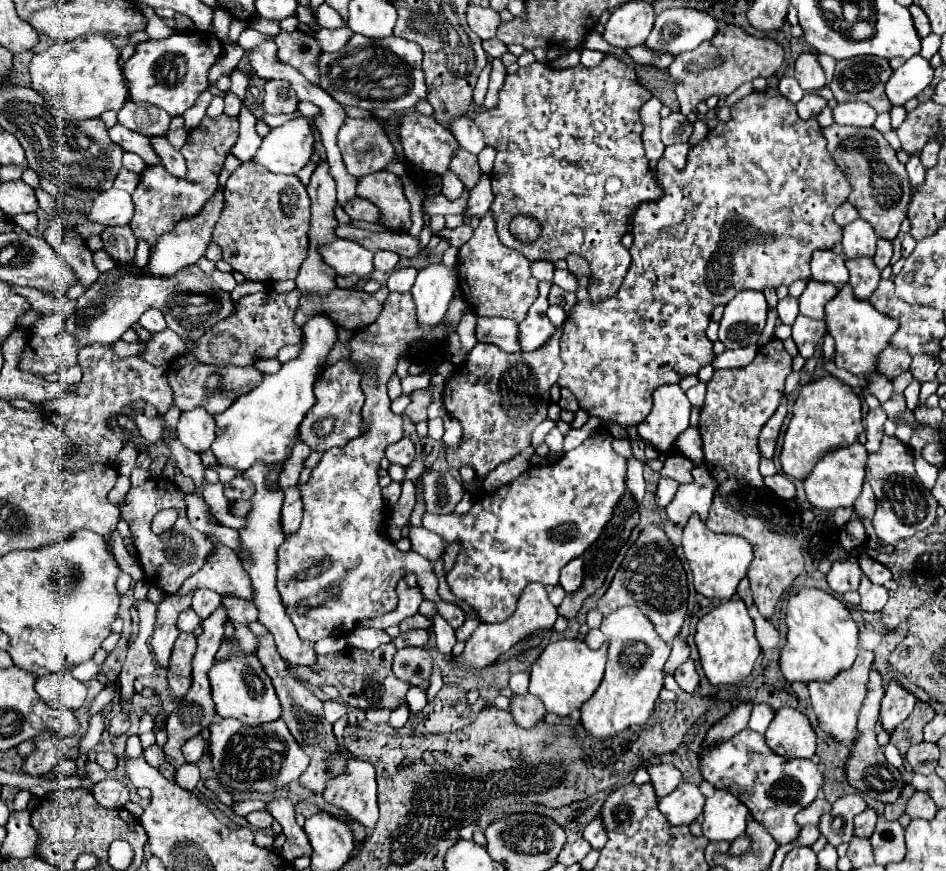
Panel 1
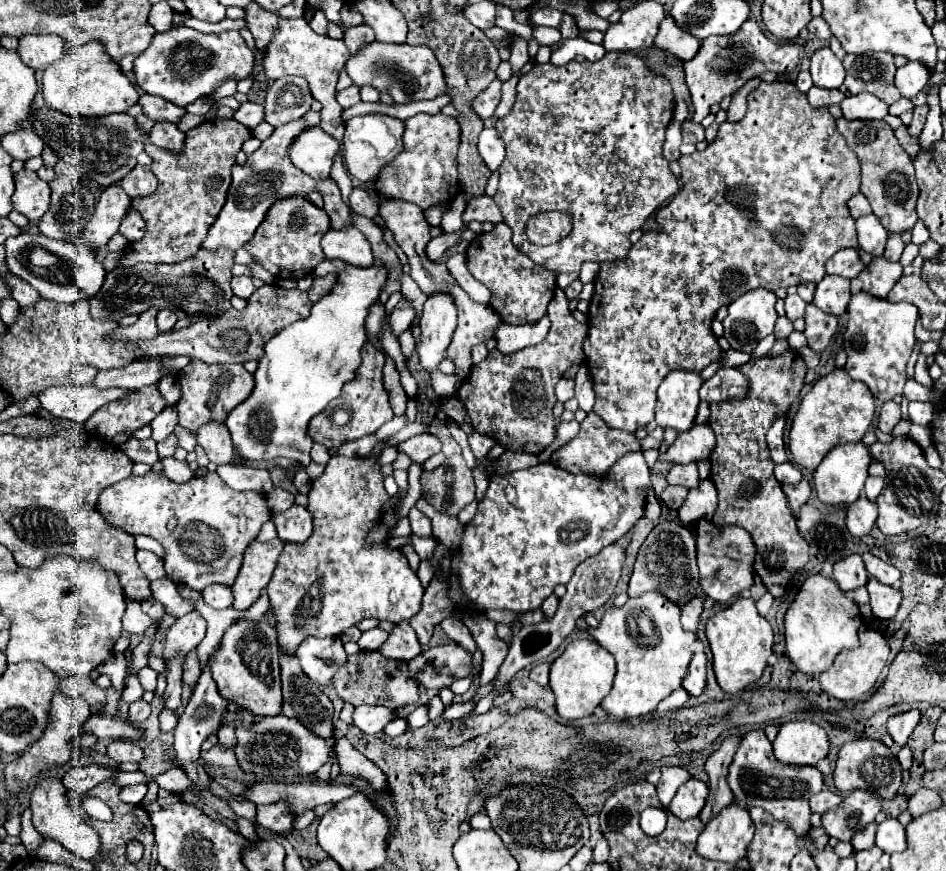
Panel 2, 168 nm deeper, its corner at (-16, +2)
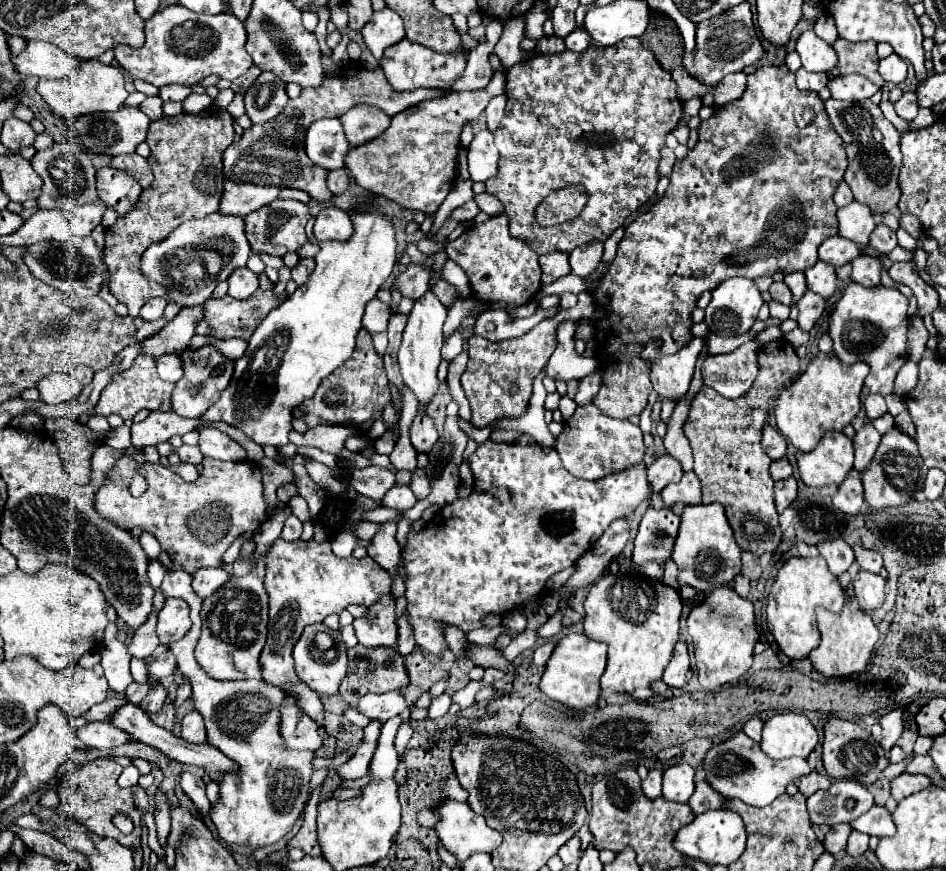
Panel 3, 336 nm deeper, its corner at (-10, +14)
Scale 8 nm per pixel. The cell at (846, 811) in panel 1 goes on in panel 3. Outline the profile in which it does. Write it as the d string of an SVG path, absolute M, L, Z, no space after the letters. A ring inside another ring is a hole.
M834 781L828 791L808 797L808 815L816 825L850 823L874 805L872 793L858 781Z

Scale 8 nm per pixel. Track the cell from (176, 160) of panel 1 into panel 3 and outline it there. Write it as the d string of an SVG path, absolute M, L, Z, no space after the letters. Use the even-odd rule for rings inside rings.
M148 97L148 99L140 105L140 109L142 109L152 121L158 121L158 117L164 117L164 113L162 113L162 99L160 99L160 97Z

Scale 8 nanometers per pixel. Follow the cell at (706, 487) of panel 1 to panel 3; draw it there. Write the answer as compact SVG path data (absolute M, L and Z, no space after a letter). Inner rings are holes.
M694 471L684 473L680 483L672 483L668 487L662 489L662 499L666 503L666 507L672 507L676 503L684 503L684 505L696 505L702 503L702 489L700 489L700 479Z

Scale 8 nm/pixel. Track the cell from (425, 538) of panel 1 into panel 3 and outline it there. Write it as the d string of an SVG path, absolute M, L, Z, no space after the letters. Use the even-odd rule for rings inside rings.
M394 485L386 495L384 495L384 499L382 499L384 503L382 505L386 505L386 507L390 507L390 509L396 509L396 511L402 511L402 513L406 513L406 511L410 511L414 505L416 505L416 497L414 497L414 493L410 491L410 487L398 487L398 485Z

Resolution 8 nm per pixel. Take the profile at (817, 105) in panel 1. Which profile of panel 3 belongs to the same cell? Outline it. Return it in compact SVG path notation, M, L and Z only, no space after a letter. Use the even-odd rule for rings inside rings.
M806 69L796 71L796 85L798 89L808 89L808 91L822 91L828 85L830 77L828 73L810 73Z

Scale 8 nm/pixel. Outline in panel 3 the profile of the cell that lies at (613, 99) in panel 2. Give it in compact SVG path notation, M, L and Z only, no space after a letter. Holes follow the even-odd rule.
M632 37L606 49L590 45L582 53L562 51L556 55L534 55L530 61L520 61L506 71L506 97L506 113L500 127L494 131L496 147L500 151L498 173L484 185L488 193L502 201L504 213L510 219L510 235L526 239L534 253L572 253L576 247L594 241L604 243L620 225L624 225L628 215L652 199L660 181L660 149L664 137L682 117L682 103L676 95L676 83L670 73L658 65L654 55L644 49L638 39ZM566 185L582 185L588 195L588 205L576 219L558 227L542 229L534 219L536 207L552 191Z

